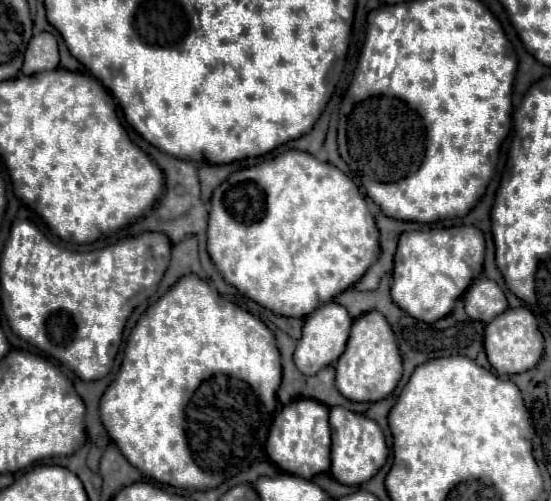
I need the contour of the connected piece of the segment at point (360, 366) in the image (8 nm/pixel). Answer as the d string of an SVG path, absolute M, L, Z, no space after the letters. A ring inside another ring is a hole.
M378 311L360 315L352 327L344 355L336 363L336 387L350 401L380 401L388 397L402 377L402 357L386 317Z

